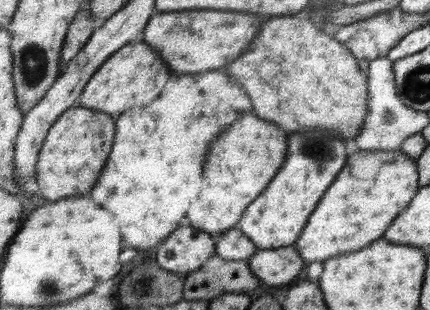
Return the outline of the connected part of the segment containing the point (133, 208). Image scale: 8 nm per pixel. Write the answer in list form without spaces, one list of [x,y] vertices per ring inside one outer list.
[[[210,71],[178,77],[172,75],[162,97],[152,101],[146,107],[128,109],[118,119],[118,133],[114,141],[114,153],[106,165],[106,173],[102,173],[102,181],[94,187],[92,199],[100,205],[106,205],[110,213],[114,213],[122,221],[122,235],[126,243],[140,249],[152,249],[168,239],[168,235],[180,225],[186,217],[192,201],[196,197],[196,189],[200,187],[202,171],[204,171],[204,155],[208,153],[210,143],[242,116],[242,112],[253,110],[253,103],[246,96],[242,83],[228,77],[226,71]]]

